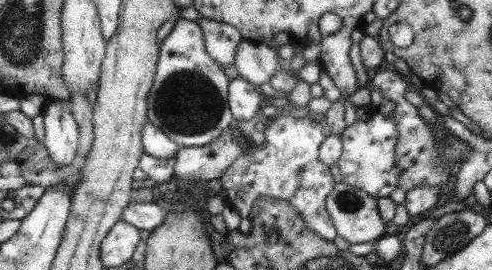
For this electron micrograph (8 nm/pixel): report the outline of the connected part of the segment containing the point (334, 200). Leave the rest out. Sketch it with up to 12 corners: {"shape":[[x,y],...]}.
{"shape":[[335,183],[326,207],[349,244],[384,235],[373,196]]}

